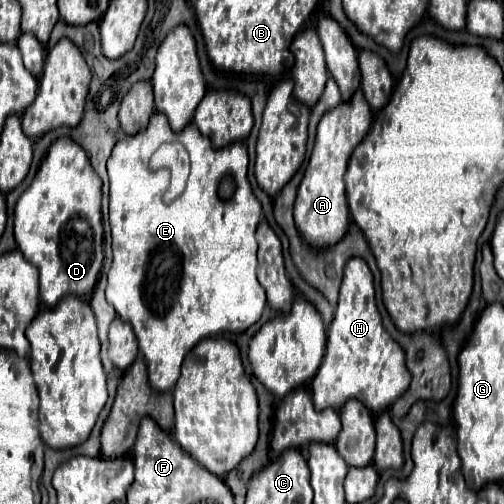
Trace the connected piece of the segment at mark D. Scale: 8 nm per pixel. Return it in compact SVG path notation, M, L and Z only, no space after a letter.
M59 137L51 143L33 183L19 197L15 207L15 239L19 251L29 263L39 269L39 295L47 307L55 307L65 295L89 297L97 283L105 253L103 253L103 225L101 225L101 179L93 171L89 157L69 137Z

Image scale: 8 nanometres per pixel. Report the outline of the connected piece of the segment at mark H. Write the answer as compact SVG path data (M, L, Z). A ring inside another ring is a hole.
M353 257L345 265L335 319L327 331L325 357L311 381L313 403L319 411L325 407L339 411L347 399L359 399L373 413L381 413L409 389L409 383L411 375L407 369L405 351L383 327L375 303L373 273L361 257Z

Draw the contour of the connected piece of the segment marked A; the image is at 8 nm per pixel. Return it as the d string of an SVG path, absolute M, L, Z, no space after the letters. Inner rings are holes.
M357 89L347 101L341 101L337 107L329 109L317 125L313 153L307 165L307 173L303 175L303 181L297 189L297 201L295 201L297 229L311 245L317 247L333 245L341 239L341 235L345 235L345 229L349 227L349 209L347 209L343 175L347 169L349 155L369 131L371 117L373 117L371 107L369 103L365 103L361 89Z

